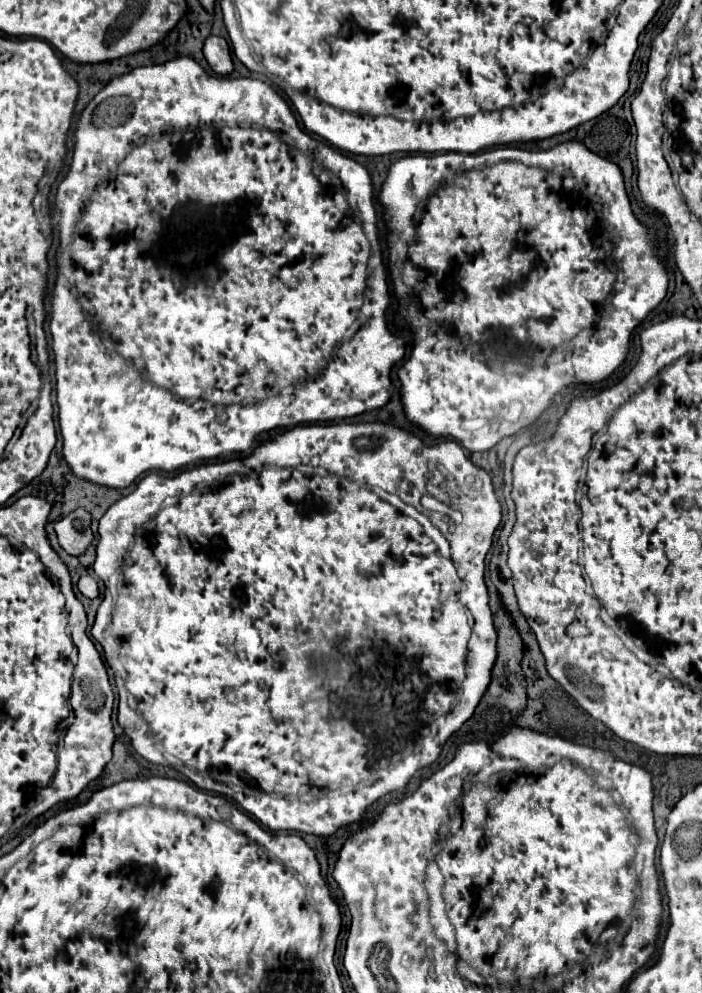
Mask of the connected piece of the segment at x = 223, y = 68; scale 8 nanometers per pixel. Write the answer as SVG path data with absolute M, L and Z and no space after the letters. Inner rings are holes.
M209 36L205 40L203 54L205 54L209 66L213 68L213 72L217 72L217 74L229 74L233 70L231 52L229 52L229 44L227 44L225 38L221 38L221 36Z

